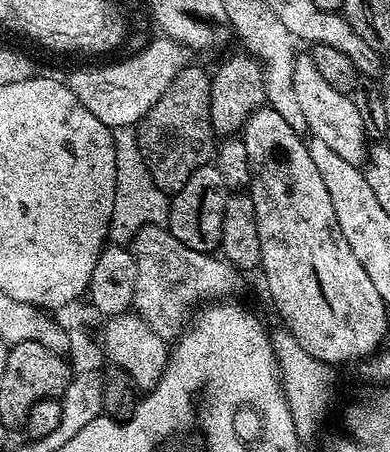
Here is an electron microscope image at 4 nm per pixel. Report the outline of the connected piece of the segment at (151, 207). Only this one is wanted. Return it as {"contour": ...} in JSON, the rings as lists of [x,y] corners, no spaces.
{"contour":[[[119,127],[114,131],[114,148],[116,148],[116,197],[108,239],[111,244],[126,245],[146,224],[162,225],[167,222],[168,195],[152,181],[148,165],[144,165],[144,157],[140,157],[138,133],[134,127]]]}

